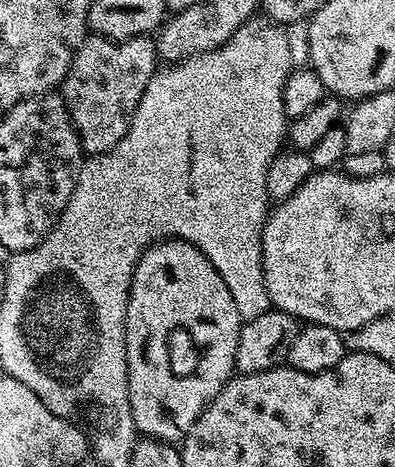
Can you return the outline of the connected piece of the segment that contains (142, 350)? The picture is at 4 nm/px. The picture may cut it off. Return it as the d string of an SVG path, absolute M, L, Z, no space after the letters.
M159 240L138 260L126 311L126 369L134 427L151 440L181 442L212 398L235 375L236 342L243 319L224 278L199 248L183 240Z

